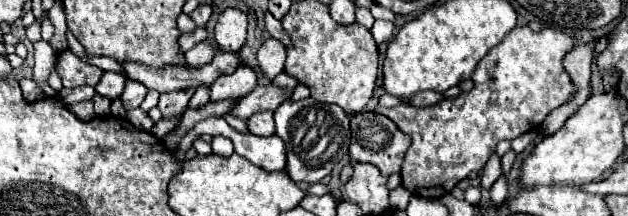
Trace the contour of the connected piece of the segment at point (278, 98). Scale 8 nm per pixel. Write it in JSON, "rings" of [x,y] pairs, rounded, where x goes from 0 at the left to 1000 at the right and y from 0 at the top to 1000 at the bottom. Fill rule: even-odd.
{"rings":[[[438,389],[409,398],[403,426],[396,426],[387,454],[381,454],[381,472],[368,509],[368,528],[384,546],[384,556],[393,556],[406,519],[441,509],[441,491],[451,481],[454,463],[460,463],[463,435],[467,435],[467,417],[451,417],[451,407],[438,398]]]}

